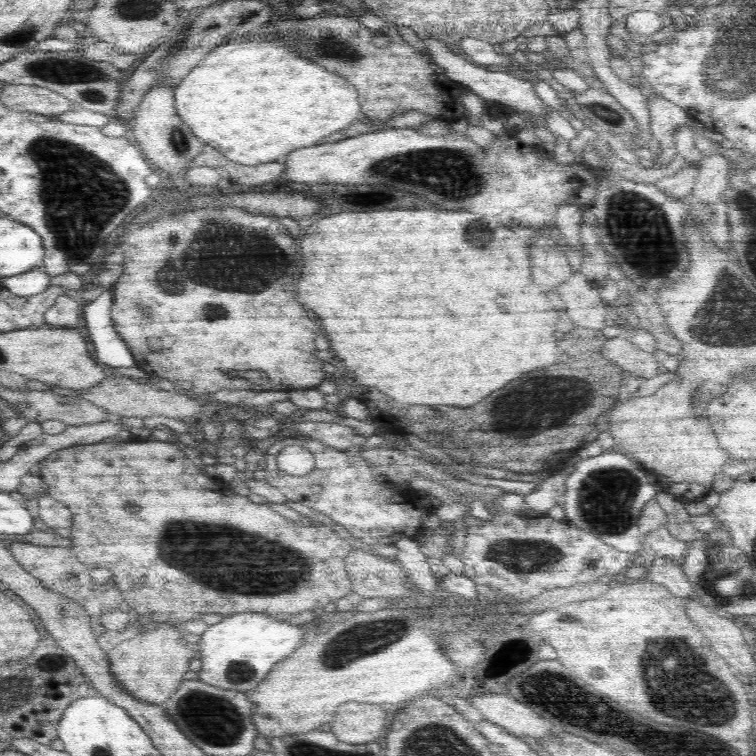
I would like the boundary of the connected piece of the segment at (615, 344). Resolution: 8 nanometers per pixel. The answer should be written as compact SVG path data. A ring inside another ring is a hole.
M625 334L604 339L602 358L614 363L622 371L629 372L632 379L656 376L660 363L656 355L638 349Z

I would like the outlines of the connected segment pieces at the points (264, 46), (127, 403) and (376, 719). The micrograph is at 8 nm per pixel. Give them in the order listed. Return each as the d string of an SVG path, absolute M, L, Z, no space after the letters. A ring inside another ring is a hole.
M276 36L250 42L234 39L214 48L174 91L176 111L192 128L190 131L202 142L218 148L226 158L245 166L272 162L280 156L288 156L296 148L314 146L320 138L338 132L360 118L358 92L353 84L310 60L304 60Z
M106 378L92 388L76 391L83 399L118 418L121 416L135 416L145 420L154 415L162 415L195 423L196 418L202 412L202 404L198 404L198 400L192 400L188 395L178 392L173 393L172 391L159 389L154 381L142 380L140 382L140 380L132 378Z
M347 702L337 709L331 722L331 731L340 742L366 744L384 734L386 718L383 705Z

